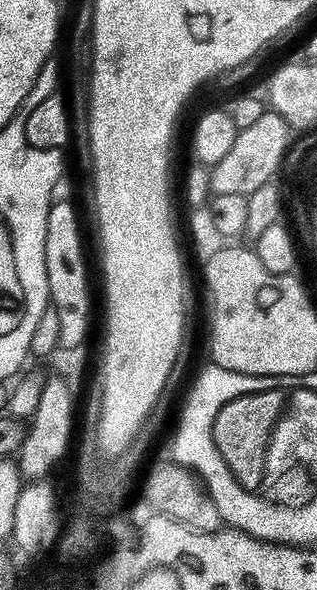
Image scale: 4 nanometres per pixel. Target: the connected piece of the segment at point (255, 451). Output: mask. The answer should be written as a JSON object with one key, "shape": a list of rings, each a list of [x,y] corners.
{"shape":[[[281,389],[276,391],[260,391],[249,393],[243,397],[232,399],[214,420],[214,442],[220,451],[222,461],[228,463],[232,475],[242,486],[251,491],[262,489],[264,467],[268,463],[266,448],[273,427],[285,407]]]}

